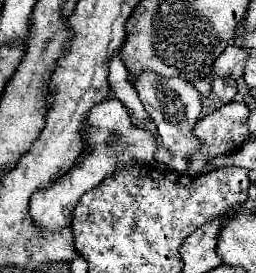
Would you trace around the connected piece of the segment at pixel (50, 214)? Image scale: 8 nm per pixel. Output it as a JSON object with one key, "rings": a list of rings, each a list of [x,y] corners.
{"rings":[[[108,98],[108,102],[94,106],[94,110],[90,112],[90,130],[86,132],[86,146],[90,146],[92,152],[80,164],[76,164],[68,174],[56,180],[50,188],[40,190],[32,196],[30,216],[38,230],[56,232],[70,226],[74,206],[84,192],[96,188],[102,182],[102,178],[110,176],[114,170],[122,166],[152,164],[156,152],[156,140],[152,138],[152,134],[134,126],[128,110],[116,98]]]}

